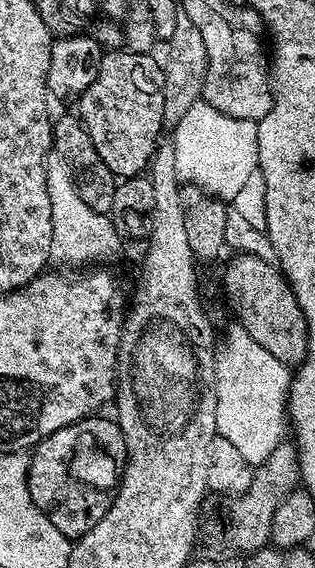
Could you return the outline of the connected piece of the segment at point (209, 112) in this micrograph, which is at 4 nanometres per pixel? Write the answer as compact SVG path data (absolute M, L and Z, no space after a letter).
M203 98L197 100L182 118L175 121L176 133L170 136L170 142L174 146L174 170L176 179L184 184L193 184L202 190L206 190L211 196L217 196L220 200L231 202L234 194L246 183L246 178L259 169L258 162L258 123L254 120L242 118L230 118L230 114L222 114L222 110L214 110Z

